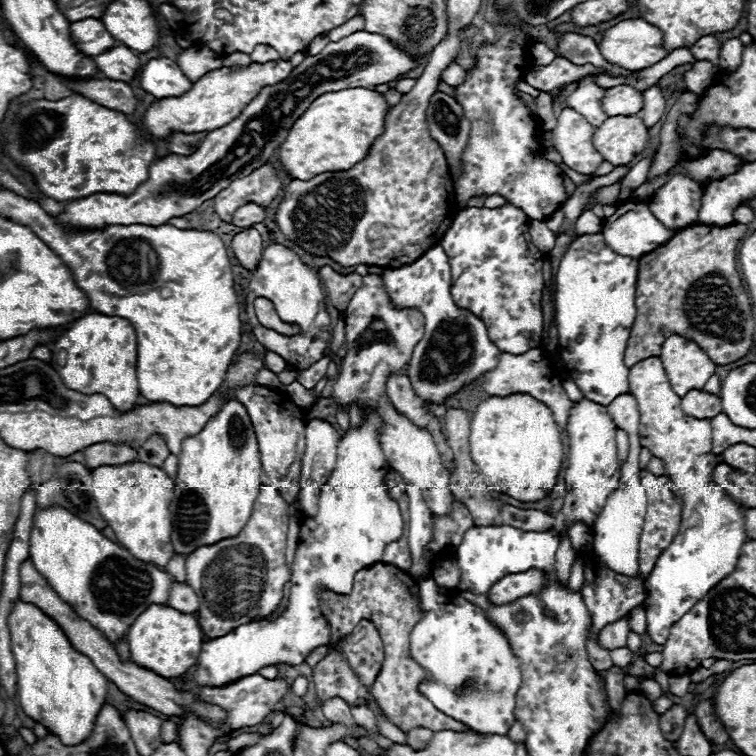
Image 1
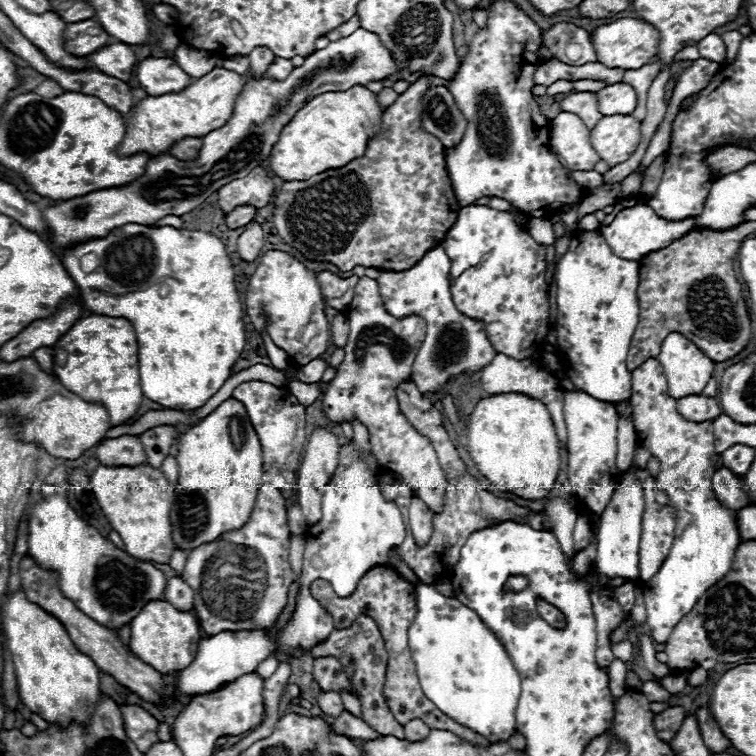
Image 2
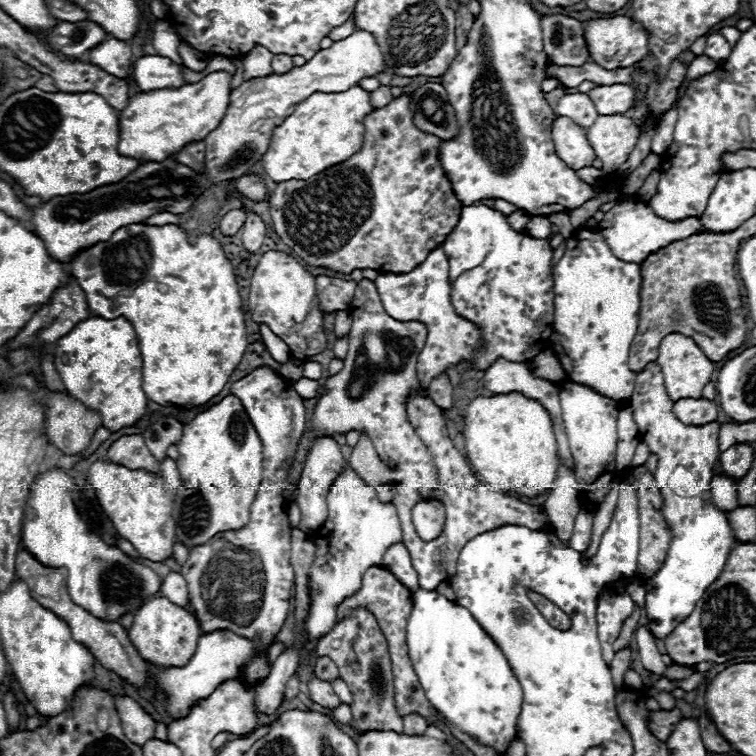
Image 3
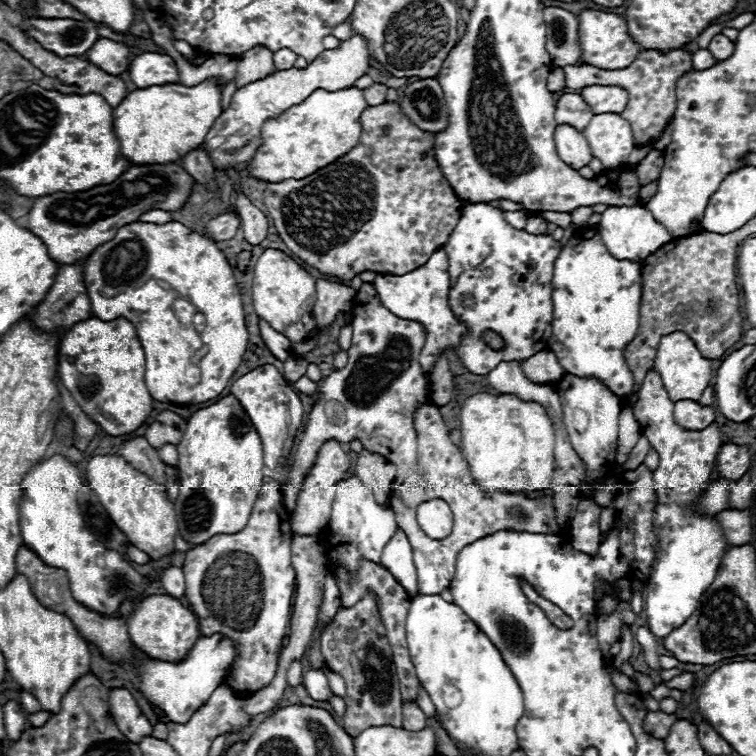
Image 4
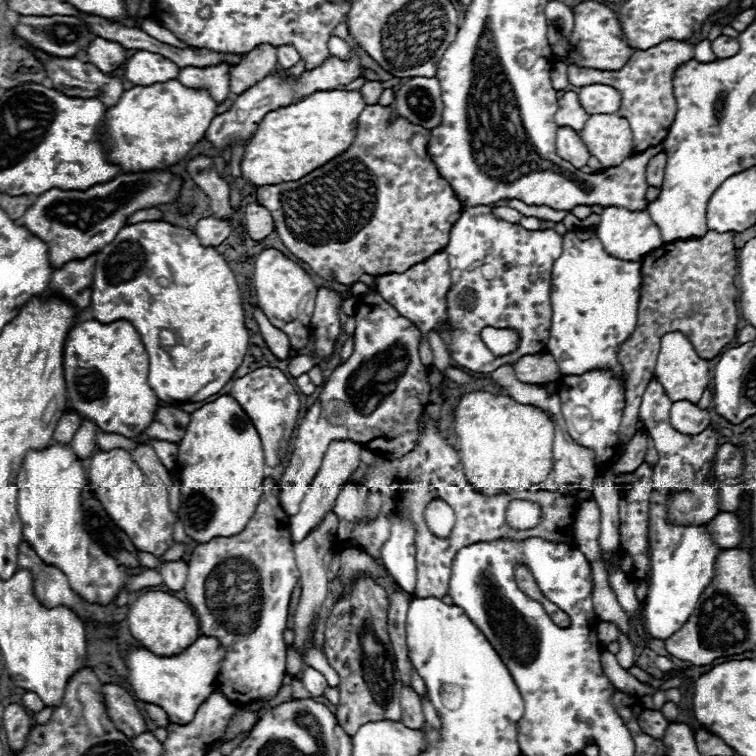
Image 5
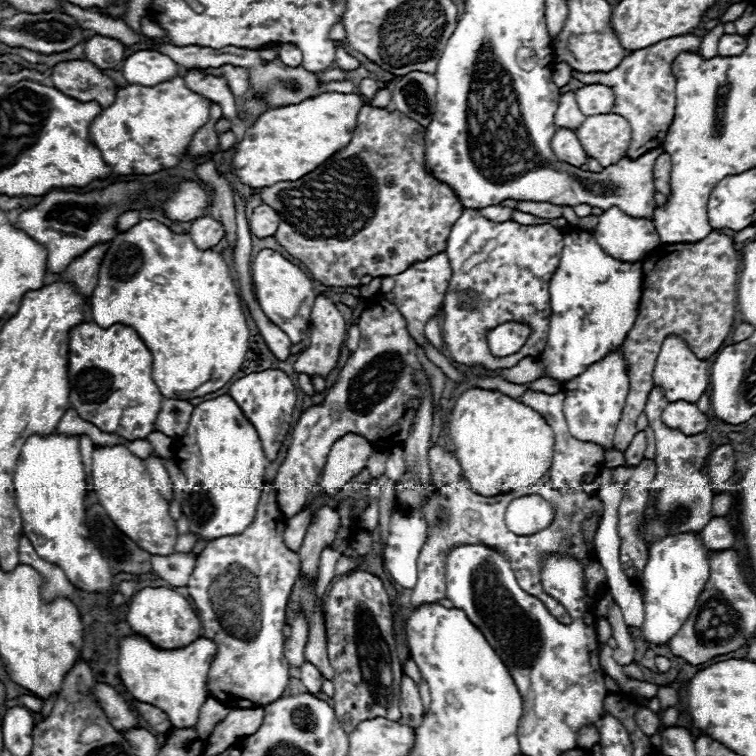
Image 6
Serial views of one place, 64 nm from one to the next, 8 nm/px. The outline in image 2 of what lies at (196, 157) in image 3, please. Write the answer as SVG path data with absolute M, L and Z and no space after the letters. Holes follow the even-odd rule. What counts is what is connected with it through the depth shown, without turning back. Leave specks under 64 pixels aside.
M182 138L170 148L170 154L178 156L180 160L190 160L198 156L200 146L202 146L202 138Z

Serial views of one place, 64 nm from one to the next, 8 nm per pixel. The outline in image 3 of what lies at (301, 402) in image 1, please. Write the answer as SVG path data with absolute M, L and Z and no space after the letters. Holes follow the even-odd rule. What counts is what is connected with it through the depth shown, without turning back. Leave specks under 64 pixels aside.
M300 378L298 382L292 384L292 388L296 390L296 394L304 400L310 400L310 398L316 398L318 396L318 390L320 390L320 384L316 380L308 380L308 378Z

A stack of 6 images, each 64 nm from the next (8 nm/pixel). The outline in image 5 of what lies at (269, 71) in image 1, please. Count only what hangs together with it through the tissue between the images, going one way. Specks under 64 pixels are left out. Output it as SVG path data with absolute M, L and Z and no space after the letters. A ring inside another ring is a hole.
M282 46L282 48L276 50L276 60L278 60L278 64L280 64L282 68L292 68L292 66L300 60L300 56L298 56L298 52L296 52L294 48ZM168 80L154 86L134 86L126 90L120 96L118 104L106 112L108 146L112 148L110 160L114 164L120 164L124 172L130 172L130 168L168 168L180 162L194 148L194 144L204 138L212 118L216 116L216 108L218 102L210 96L208 90L186 88L178 80Z

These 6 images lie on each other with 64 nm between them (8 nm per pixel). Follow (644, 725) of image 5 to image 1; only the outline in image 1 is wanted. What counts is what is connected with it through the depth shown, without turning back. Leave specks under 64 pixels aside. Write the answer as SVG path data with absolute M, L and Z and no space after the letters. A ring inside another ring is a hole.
M672 706L664 714L660 714L660 730L666 736L666 740L676 742L684 730L684 720L686 720L686 710L682 706Z

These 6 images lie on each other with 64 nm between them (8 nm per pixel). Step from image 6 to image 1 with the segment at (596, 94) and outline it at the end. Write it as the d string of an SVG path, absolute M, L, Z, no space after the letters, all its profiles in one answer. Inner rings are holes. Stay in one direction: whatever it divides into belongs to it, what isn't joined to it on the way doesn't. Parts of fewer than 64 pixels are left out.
M620 84L614 88L608 88L604 100L604 110L608 116L634 116L644 108L644 92L638 92L632 86Z

